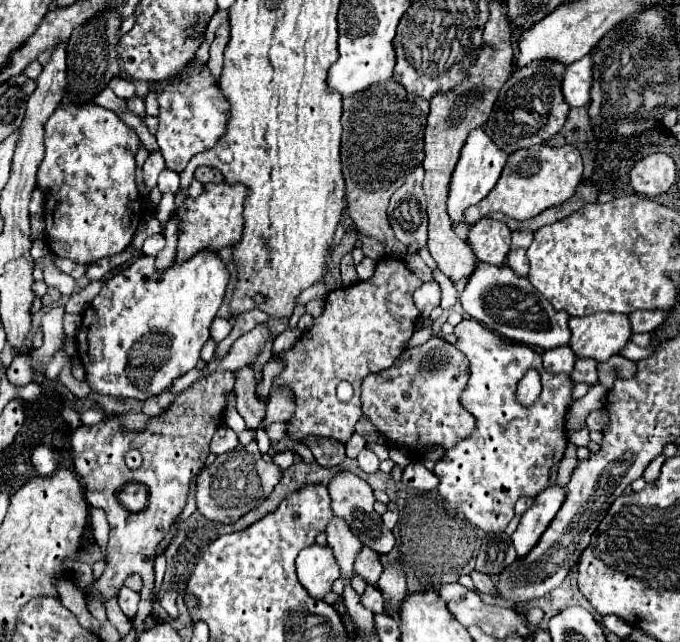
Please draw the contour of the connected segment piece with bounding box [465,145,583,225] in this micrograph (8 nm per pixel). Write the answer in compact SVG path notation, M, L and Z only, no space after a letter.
M533 145L533 147L519 149L509 155L509 161L501 173L501 179L497 181L489 197L481 199L477 205L471 205L465 211L465 221L473 225L481 217L493 211L501 211L507 217L517 221L531 219L541 211L567 201L575 193L581 181L581 175L583 175L583 161L579 151L573 145L565 145L565 147Z

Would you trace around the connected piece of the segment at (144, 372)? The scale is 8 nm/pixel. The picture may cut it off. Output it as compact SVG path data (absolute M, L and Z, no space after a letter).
M199 251L189 261L171 263L161 275L155 271L155 257L141 255L125 269L107 279L101 293L83 313L83 325L77 333L77 353L85 367L93 391L113 397L145 399L163 393L179 375L193 369L201 349L207 343L211 321L223 303L229 283L229 271L217 251Z

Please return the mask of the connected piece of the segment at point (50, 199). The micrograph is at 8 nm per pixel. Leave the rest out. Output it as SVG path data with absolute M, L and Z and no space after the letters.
M95 103L57 105L55 113L45 123L45 157L37 171L37 189L47 199L47 245L55 255L91 265L103 257L121 253L131 243L133 233L143 221L143 207L135 181L135 153L139 143L137 133L111 109Z

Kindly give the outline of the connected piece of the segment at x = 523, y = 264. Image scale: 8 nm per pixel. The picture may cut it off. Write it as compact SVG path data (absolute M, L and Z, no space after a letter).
M515 249L509 253L509 259L507 259L507 265L515 271L515 275L523 277L529 273L529 261L527 261L527 255L525 255L525 249Z

